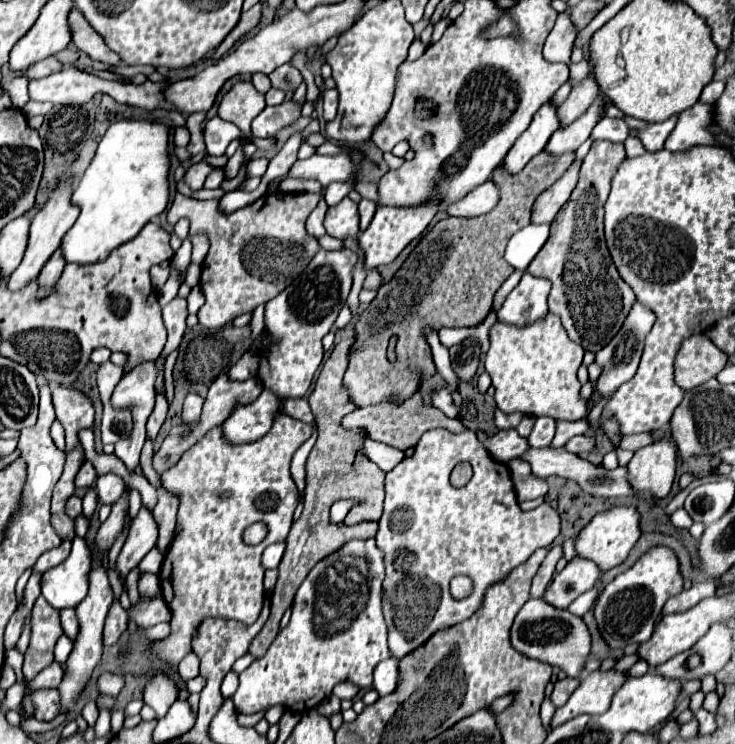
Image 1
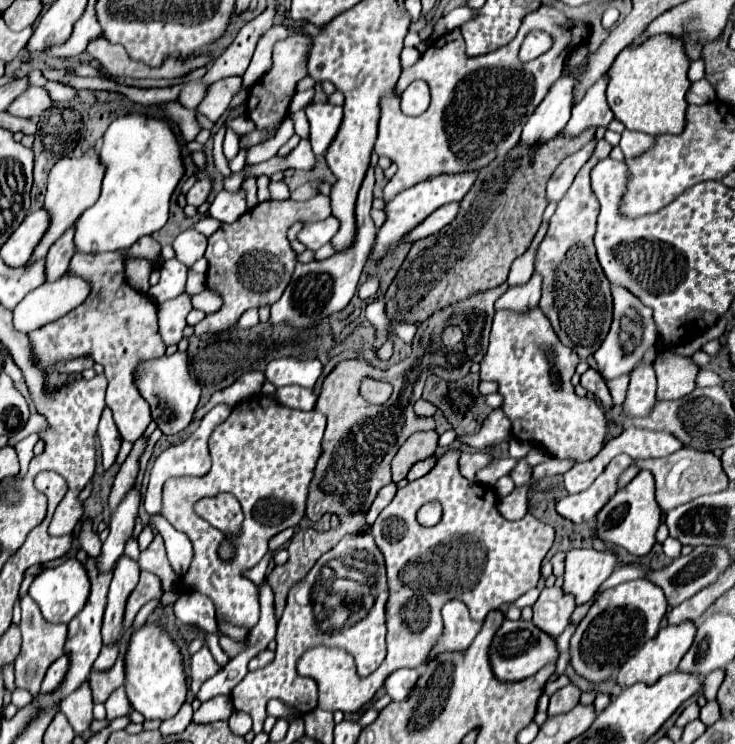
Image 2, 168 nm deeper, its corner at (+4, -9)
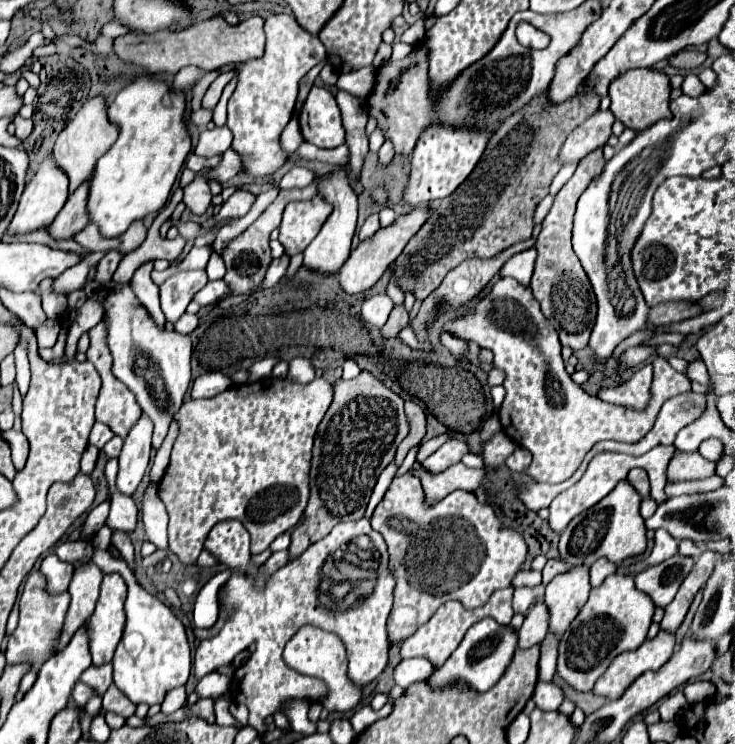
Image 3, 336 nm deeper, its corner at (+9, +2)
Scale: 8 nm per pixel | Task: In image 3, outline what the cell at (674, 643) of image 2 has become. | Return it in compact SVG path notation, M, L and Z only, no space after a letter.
M659 631L659 635L651 641L645 641L641 647L633 651L625 651L617 655L609 669L597 679L593 687L593 695L605 697L609 701L621 697L621 693L645 671L657 671L663 663L669 661L675 647L675 635Z

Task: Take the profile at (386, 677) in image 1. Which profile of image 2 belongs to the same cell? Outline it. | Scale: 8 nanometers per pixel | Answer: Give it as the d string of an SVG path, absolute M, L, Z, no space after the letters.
M400 668L400 670L394 670L386 680L384 680L384 690L386 694L398 702L398 700L404 700L410 690L414 688L416 680L420 676L420 670L408 670L408 668Z

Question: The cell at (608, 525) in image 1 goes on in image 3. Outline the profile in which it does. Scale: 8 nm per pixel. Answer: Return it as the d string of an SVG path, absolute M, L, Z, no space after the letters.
M569 569L557 575L545 589L545 607L549 611L549 633L561 637L577 617L589 595L589 571Z

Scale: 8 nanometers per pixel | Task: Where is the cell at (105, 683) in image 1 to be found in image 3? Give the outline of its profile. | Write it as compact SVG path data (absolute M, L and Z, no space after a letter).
M111 685L111 687L107 689L105 697L103 697L103 709L105 709L105 711L113 711L113 713L117 713L117 715L123 715L123 717L127 719L127 717L135 715L135 709L137 709L137 707L135 707L115 685Z

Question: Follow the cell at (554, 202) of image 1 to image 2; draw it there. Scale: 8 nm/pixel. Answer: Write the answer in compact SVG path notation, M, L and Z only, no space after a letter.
M594 140L588 142L582 150L574 152L572 156L568 156L568 158L554 170L554 174L552 174L550 182L548 182L548 188L546 188L546 198L548 198L548 202L560 202L560 200L566 196L566 192L568 192L568 188L572 186L572 182L574 182L578 170L580 170L580 168L588 162L588 158L592 156L594 146L596 146Z

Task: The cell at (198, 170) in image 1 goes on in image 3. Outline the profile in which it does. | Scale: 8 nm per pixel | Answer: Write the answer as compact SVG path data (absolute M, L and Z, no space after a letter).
M203 169L199 175L195 175L195 179L193 179L193 183L191 185L187 185L185 187L185 195L183 195L183 203L187 205L187 209L191 209L191 213L193 215L203 215L209 207L211 207L211 199L213 199L213 195L211 195L211 191L209 191L209 183L207 183L207 179L205 179L205 173L207 173L209 169Z

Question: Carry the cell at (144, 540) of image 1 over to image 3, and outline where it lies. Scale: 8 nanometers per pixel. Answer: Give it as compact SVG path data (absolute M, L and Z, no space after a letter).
M107 573L101 583L101 595L93 617L91 629L91 655L93 665L105 665L113 659L115 647L125 629L125 593L127 585L119 573Z

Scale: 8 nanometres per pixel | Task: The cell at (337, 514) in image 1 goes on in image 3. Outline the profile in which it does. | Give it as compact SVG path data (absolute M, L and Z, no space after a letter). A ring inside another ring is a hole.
M391 463L383 470L381 475L379 476L379 479L377 480L377 483L373 489L373 492L369 499L369 503L367 505L367 509L364 514L366 518L369 519L373 514L377 503L381 501L381 497L385 495L385 492L391 484L391 481L395 477L397 469L397 466L394 463ZM375 501L377 501L377 503L375 503Z

